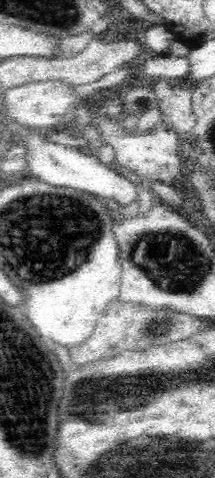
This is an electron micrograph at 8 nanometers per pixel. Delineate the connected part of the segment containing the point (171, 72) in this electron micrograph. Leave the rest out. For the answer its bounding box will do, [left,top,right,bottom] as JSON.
[144,54,192,80]

